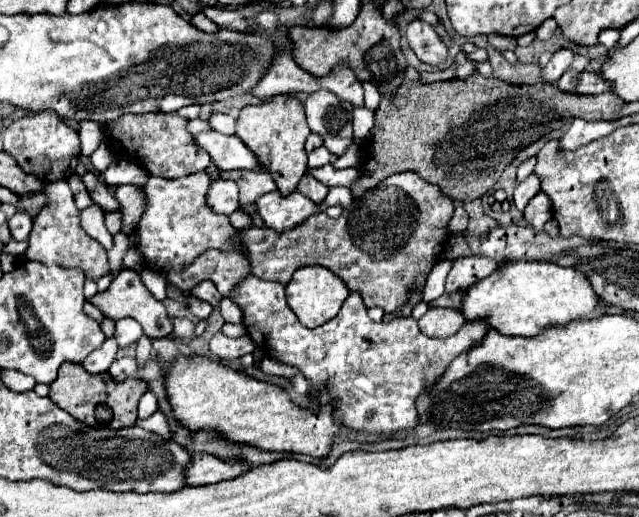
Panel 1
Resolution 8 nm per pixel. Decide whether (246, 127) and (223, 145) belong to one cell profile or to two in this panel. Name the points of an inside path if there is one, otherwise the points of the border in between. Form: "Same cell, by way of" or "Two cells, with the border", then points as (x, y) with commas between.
Two cells, with the border (235, 135), (254, 154), (258, 162), (264, 167), (264, 170)

